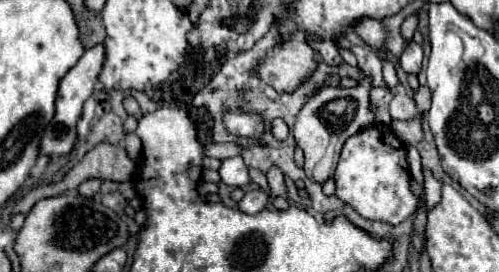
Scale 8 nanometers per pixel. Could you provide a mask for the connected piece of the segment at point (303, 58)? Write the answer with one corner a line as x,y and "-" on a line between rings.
295,36
265,56
257,68
261,80
277,92
295,92
317,68
317,52
303,36

